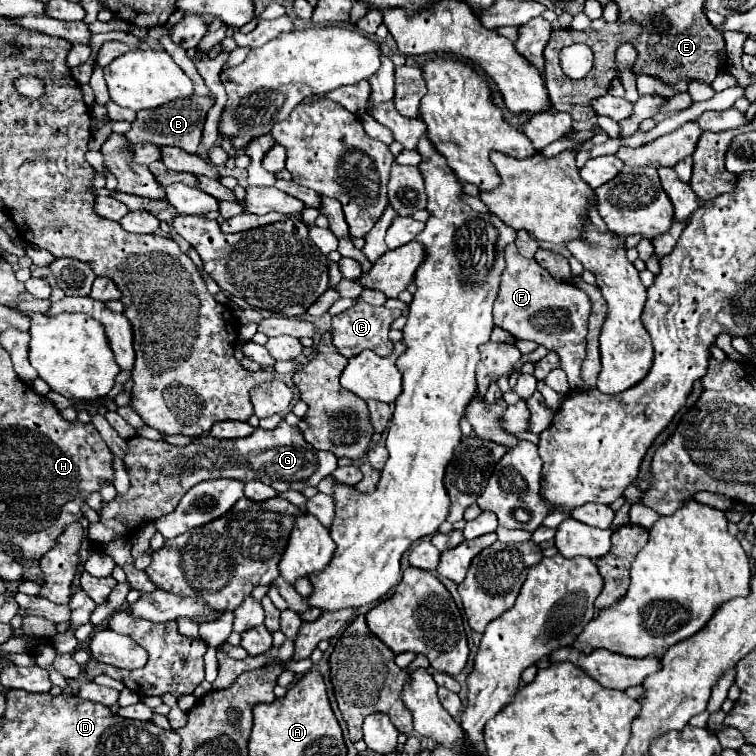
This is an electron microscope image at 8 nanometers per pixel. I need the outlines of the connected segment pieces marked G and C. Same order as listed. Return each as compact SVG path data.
M284 419L276 429L256 429L244 439L214 439L204 435L186 447L176 447L166 441L150 441L146 437L134 437L128 441L128 453L124 463L130 469L130 491L128 495L116 497L112 503L104 503L100 511L100 523L88 527L92 541L110 541L114 535L130 535L146 523L174 511L178 501L200 481L206 479L260 479L276 491L302 491L316 487L326 475L332 475L338 467L338 457L330 451L314 451L306 443L298 427L288 425Z
M356 303L344 313L332 317L332 343L344 357L354 357L364 349L372 349L382 357L390 355L394 351L394 343L388 339L388 331L390 331L390 323L400 315L402 315L400 309L370 307L368 303Z

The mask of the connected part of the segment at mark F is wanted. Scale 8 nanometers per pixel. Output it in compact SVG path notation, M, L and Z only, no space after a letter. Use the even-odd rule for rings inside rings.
M514 245L506 247L506 269L502 285L494 303L494 323L506 329L514 339L530 339L546 349L558 353L560 367L566 371L570 389L586 389L581 378L581 367L586 357L586 333L590 317L590 299L578 287L556 281L548 269L538 265L536 259L522 257Z

